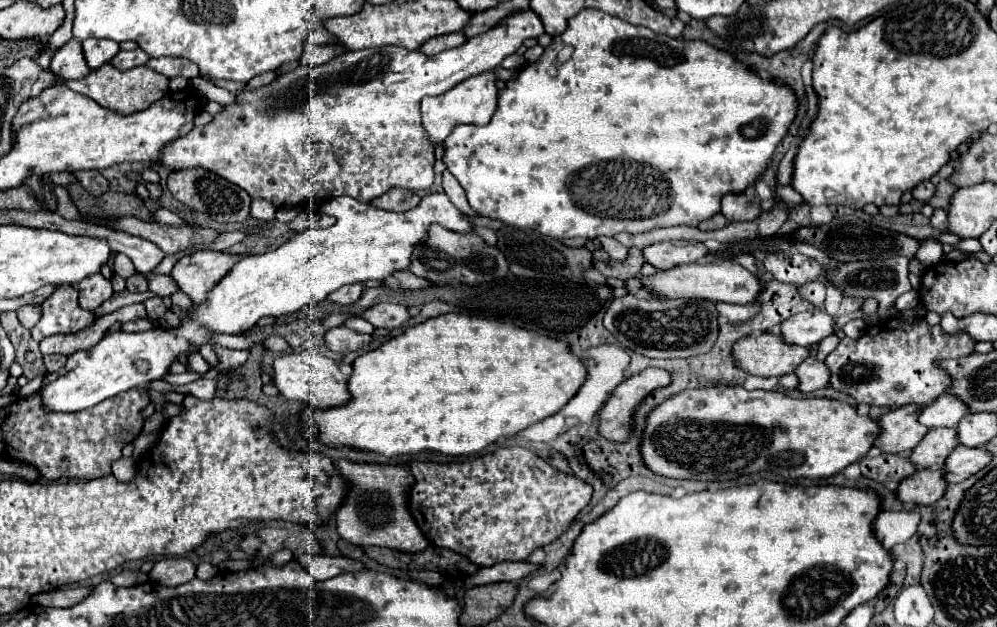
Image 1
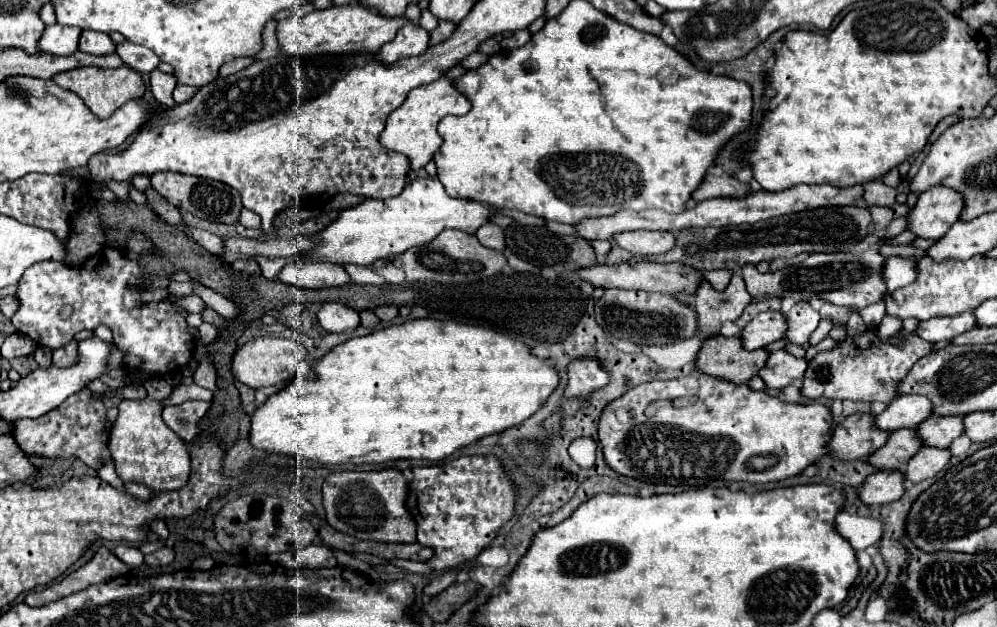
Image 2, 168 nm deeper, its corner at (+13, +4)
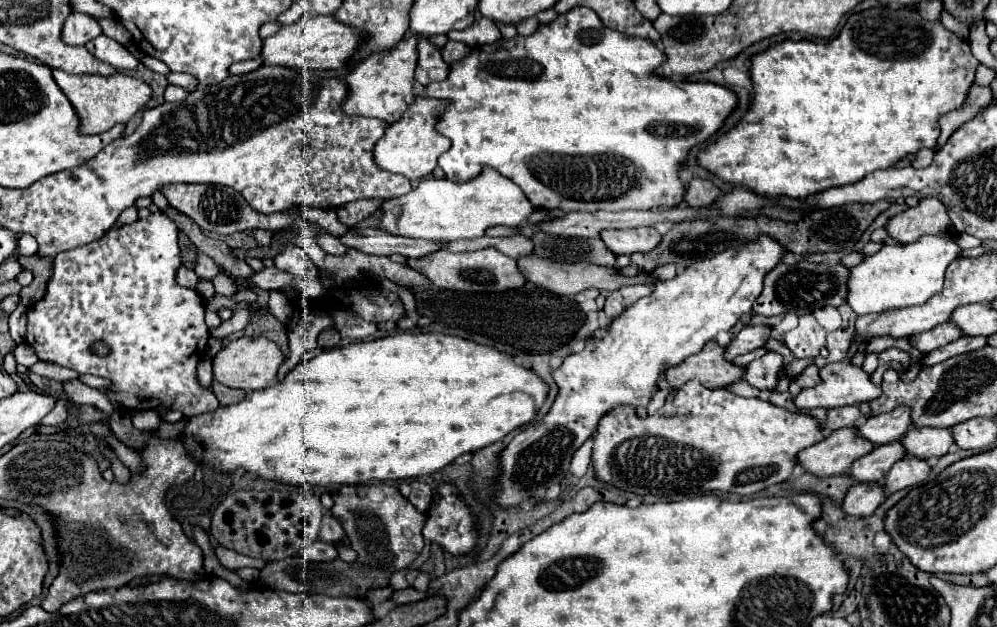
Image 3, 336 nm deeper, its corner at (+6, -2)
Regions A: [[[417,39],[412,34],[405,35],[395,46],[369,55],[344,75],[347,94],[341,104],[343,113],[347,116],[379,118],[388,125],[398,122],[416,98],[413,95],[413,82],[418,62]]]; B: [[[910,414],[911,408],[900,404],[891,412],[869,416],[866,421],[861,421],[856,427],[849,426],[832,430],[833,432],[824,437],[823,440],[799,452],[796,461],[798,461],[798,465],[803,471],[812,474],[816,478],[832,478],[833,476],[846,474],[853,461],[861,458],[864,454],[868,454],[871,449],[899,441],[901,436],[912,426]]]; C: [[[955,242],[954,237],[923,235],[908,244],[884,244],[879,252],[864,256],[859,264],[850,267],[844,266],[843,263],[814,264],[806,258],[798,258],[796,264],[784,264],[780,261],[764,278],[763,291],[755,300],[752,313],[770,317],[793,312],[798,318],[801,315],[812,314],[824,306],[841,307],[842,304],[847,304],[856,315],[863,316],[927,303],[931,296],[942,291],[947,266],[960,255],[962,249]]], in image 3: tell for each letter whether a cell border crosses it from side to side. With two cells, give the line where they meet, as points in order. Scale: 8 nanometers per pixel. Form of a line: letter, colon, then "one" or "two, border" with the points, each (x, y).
A: one
B: two, border (856, 427), (855, 432), (875, 446)
C: two, border (848, 267), (845, 282), (846, 292), (844, 301), (846, 303)

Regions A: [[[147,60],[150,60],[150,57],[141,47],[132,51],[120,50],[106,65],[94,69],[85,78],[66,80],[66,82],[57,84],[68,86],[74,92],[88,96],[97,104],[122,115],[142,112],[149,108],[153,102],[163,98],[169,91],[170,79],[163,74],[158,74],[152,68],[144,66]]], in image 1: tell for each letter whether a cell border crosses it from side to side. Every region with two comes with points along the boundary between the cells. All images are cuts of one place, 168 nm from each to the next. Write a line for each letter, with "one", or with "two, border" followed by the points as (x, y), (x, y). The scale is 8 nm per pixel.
A: two, border (108, 63), (121, 70), (137, 65), (143, 66)

